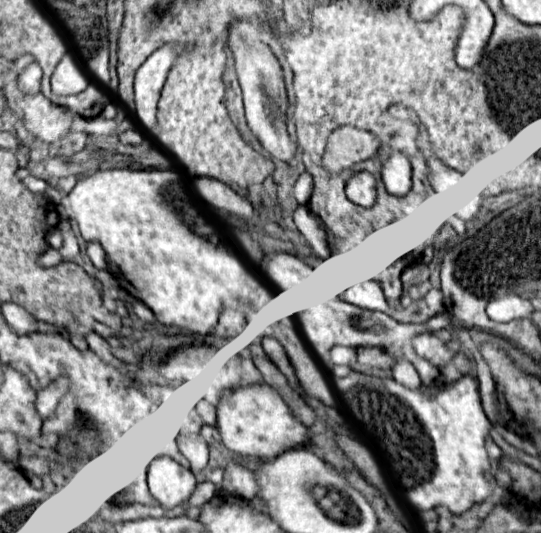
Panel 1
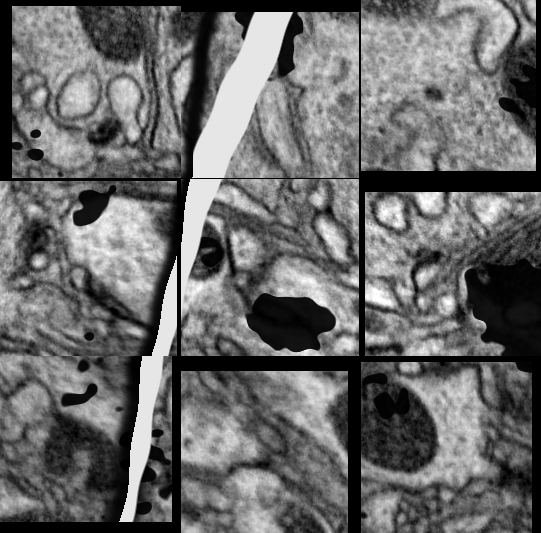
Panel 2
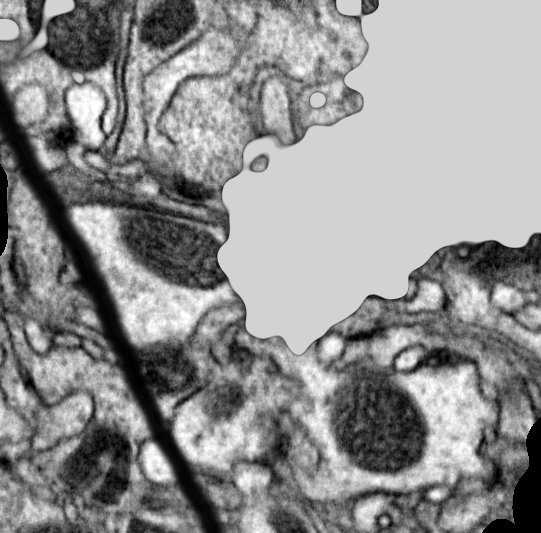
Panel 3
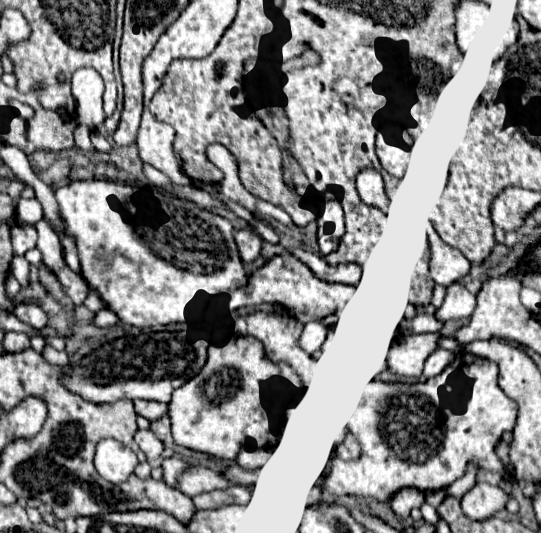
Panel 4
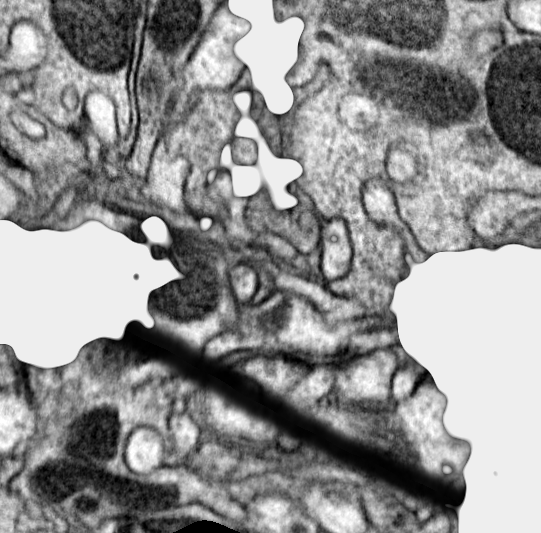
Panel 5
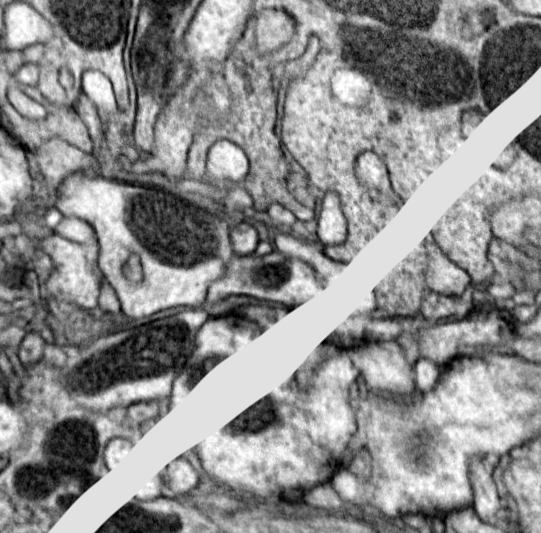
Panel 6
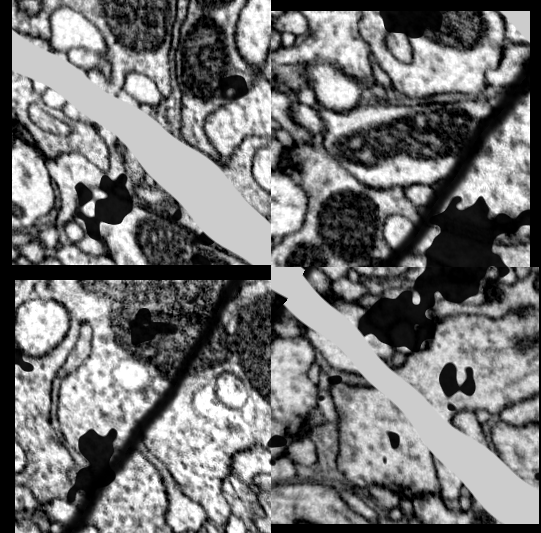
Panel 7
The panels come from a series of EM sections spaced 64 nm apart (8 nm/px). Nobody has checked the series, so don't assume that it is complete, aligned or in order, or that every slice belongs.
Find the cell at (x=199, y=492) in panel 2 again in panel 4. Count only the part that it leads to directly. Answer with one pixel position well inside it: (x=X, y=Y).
(x=430, y=433)

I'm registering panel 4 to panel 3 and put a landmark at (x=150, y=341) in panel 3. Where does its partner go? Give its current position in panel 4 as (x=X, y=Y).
(x=156, y=324)

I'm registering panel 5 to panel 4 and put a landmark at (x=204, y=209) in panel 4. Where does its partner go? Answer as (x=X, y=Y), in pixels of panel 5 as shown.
(x=202, y=245)

